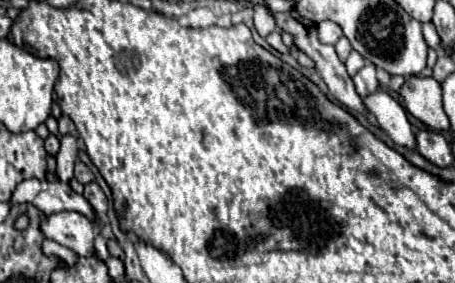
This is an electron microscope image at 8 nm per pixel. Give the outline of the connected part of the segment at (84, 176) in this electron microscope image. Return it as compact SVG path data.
M77 161L77 165L75 165L75 179L77 179L79 183L87 185L87 183L95 181L95 175L93 175L93 171L91 171L91 169L89 169L85 163Z

